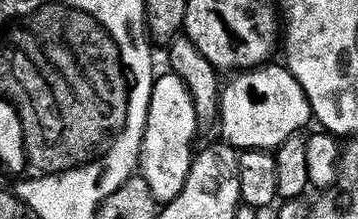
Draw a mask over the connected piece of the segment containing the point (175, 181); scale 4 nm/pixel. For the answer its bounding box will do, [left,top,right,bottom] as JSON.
[138,71,199,203]

